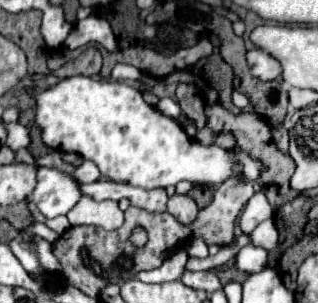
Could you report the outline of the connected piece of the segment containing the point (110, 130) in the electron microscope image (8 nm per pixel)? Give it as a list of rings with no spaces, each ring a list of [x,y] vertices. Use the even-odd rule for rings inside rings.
[[[72,76],[56,84],[54,88],[36,94],[36,124],[42,128],[42,140],[60,152],[76,152],[84,156],[86,160],[92,160],[104,178],[110,178],[114,182],[128,182],[132,186],[140,186],[146,190],[154,188],[166,188],[170,184],[178,184],[180,180],[188,180],[192,184],[206,184],[216,186],[228,178],[232,178],[232,164],[242,162],[244,164],[244,176],[248,180],[260,178],[262,164],[252,160],[248,154],[244,154],[238,148],[224,150],[220,146],[204,146],[198,140],[186,136],[184,128],[168,116],[162,116],[154,106],[146,104],[140,90],[128,86],[126,82],[110,82],[100,78],[88,78],[88,76]]]

